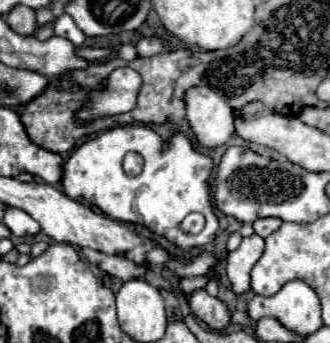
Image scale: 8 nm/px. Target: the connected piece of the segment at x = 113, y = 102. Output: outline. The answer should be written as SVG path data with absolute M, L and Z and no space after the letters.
M130 67L116 69L108 77L106 89L102 93L90 93L90 105L78 111L78 119L90 121L94 117L118 115L118 113L130 111L136 103L140 83L142 79L134 69Z

